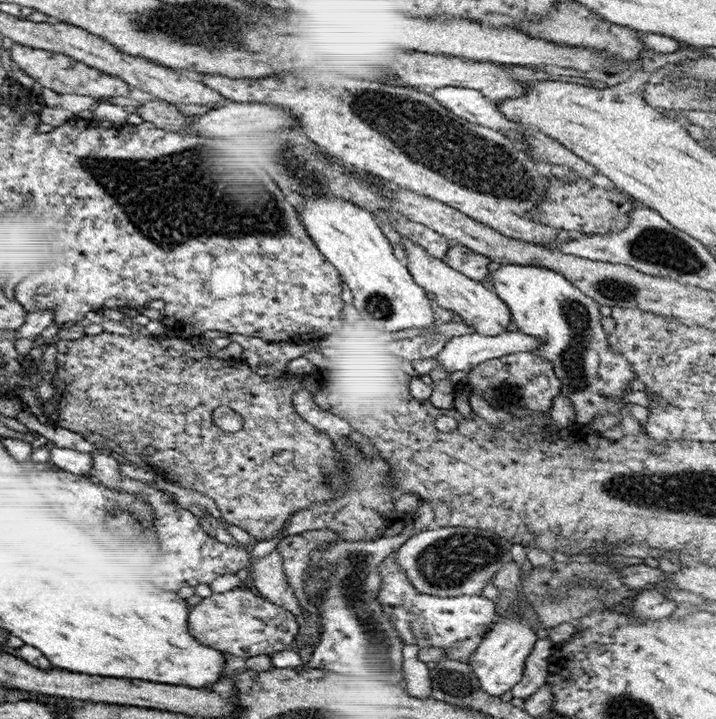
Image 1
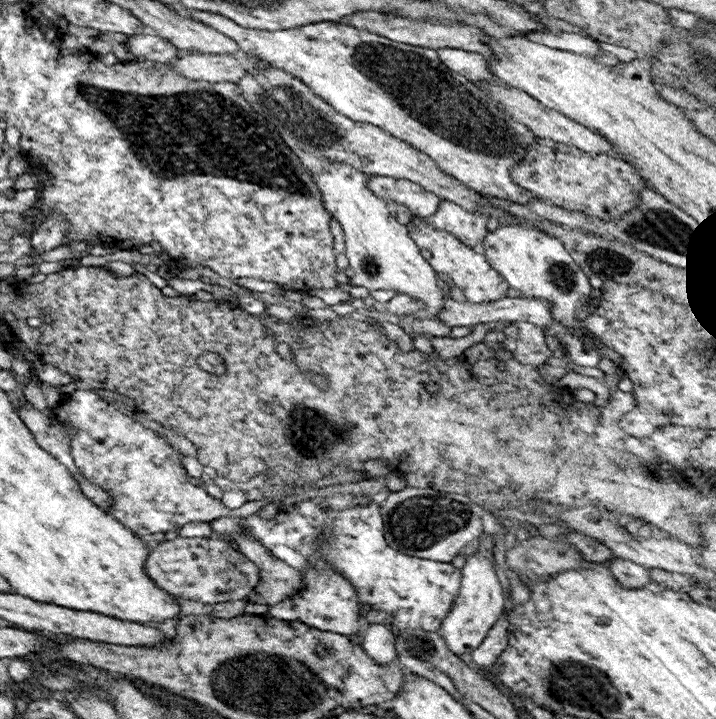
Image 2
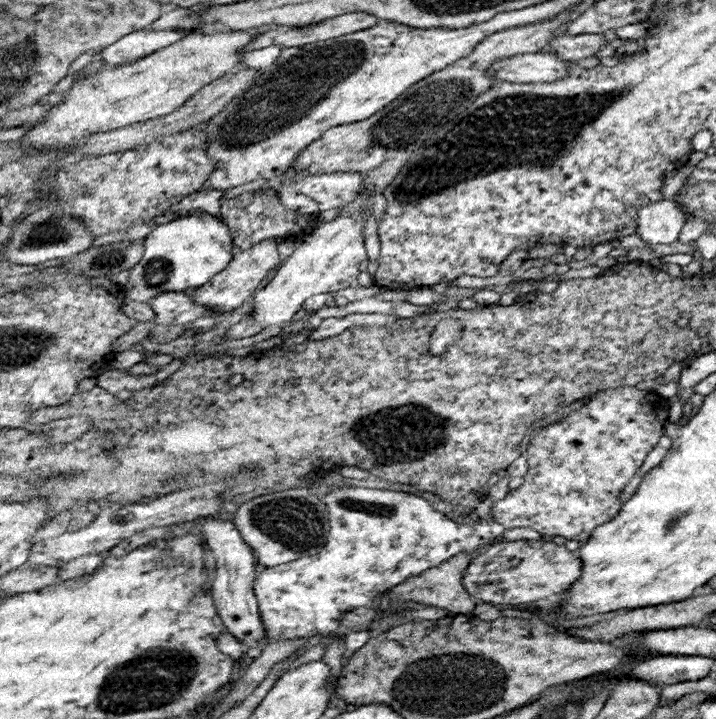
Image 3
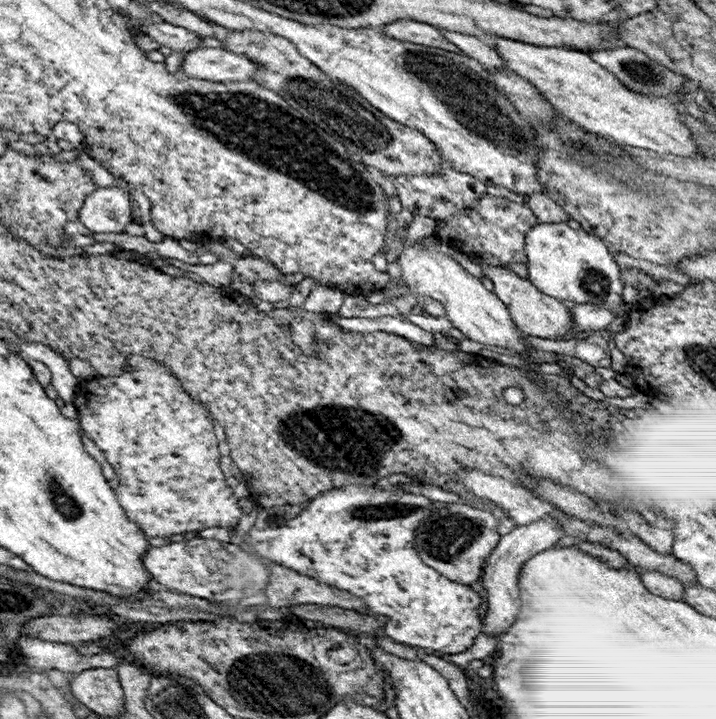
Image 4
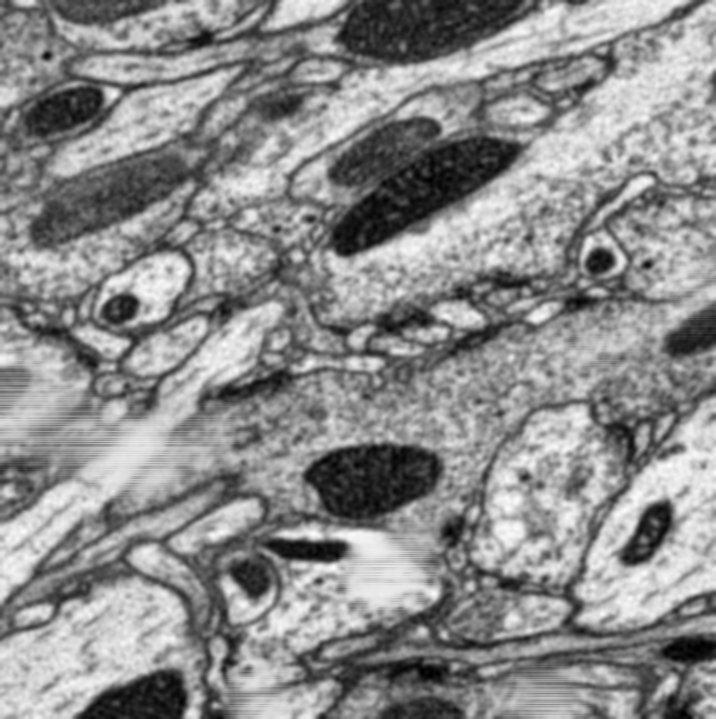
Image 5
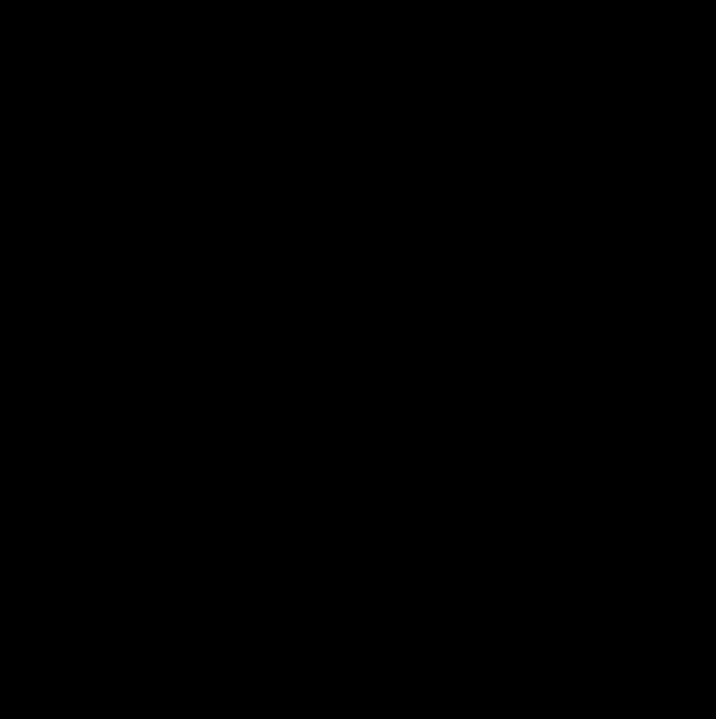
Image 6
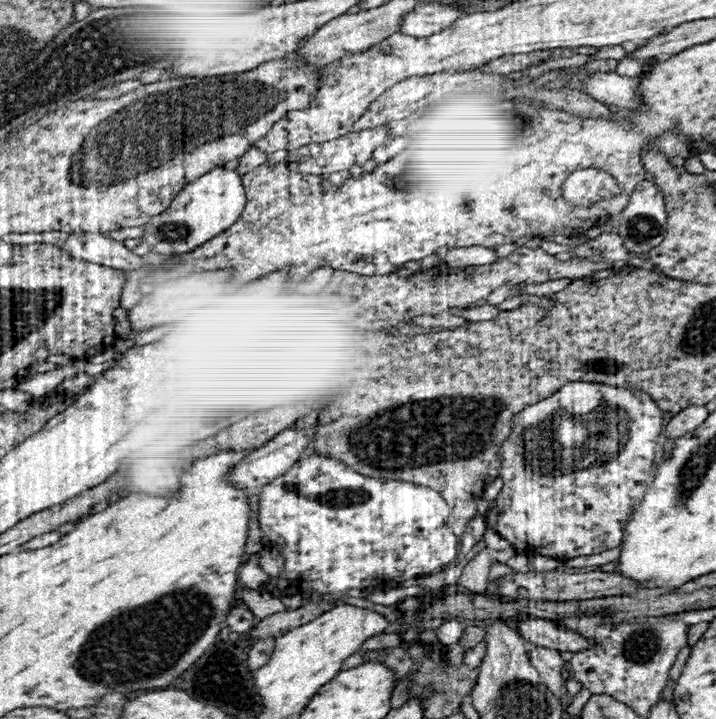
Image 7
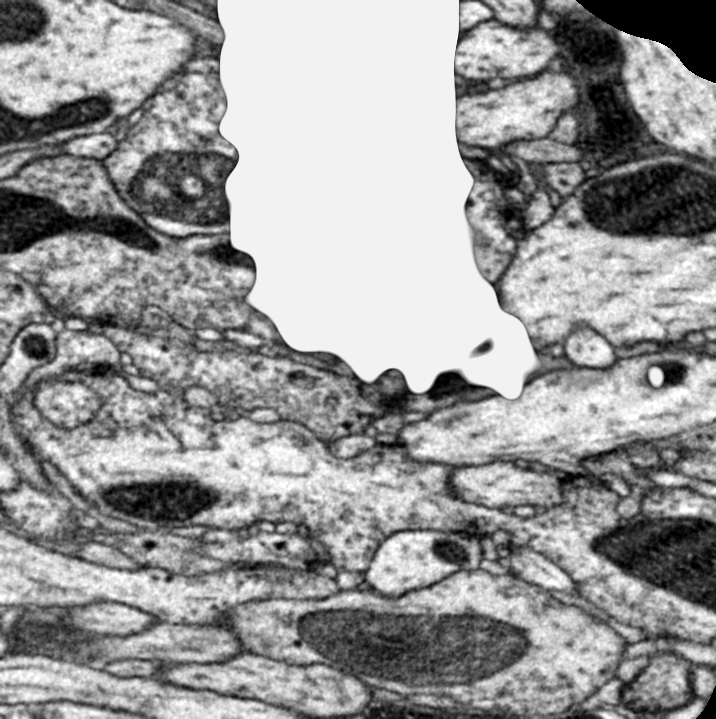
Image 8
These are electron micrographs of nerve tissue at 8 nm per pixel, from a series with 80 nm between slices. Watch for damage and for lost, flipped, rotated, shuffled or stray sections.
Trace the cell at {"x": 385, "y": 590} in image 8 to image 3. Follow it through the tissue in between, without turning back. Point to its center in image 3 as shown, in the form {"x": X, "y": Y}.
{"x": 186, "y": 253}

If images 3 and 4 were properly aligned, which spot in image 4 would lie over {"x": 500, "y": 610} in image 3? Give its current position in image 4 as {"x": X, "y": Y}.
{"x": 235, "y": 608}

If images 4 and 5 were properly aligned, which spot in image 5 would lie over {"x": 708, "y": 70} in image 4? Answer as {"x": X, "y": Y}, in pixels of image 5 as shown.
{"x": 8, "y": 100}

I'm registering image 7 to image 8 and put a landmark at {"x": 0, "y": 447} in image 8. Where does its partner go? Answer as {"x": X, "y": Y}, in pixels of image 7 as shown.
{"x": 629, "y": 118}

